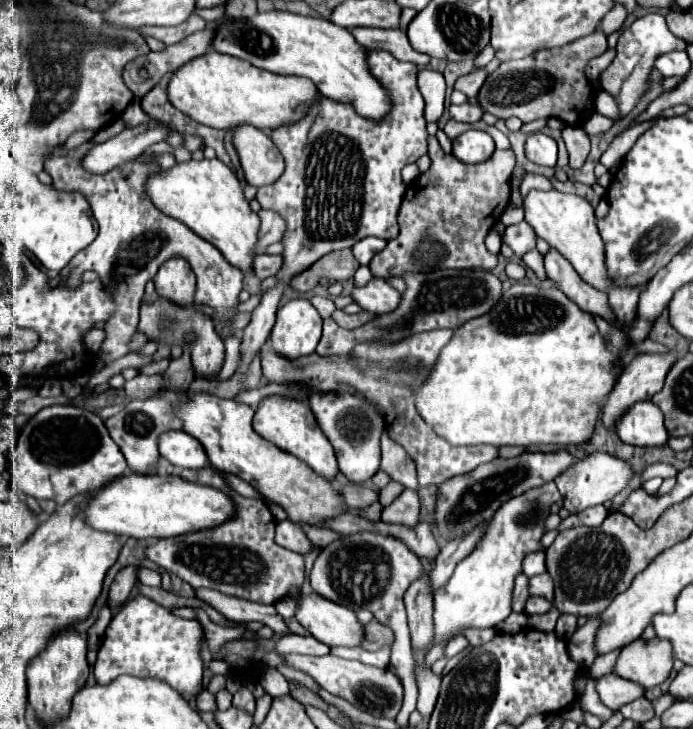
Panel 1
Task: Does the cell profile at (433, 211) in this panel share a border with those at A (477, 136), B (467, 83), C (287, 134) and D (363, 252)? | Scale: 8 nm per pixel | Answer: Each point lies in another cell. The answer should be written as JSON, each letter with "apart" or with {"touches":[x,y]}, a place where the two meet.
{"A":{"touches":[472,163]},"B":"apart","C":{"touches":[397,216]},"D":{"touches":[377,252]}}

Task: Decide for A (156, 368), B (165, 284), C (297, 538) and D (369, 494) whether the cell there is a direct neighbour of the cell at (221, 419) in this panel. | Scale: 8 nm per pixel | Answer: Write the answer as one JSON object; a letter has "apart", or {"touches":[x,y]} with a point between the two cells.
{"A":"apart","B":"apart","C":{"touches":[293,522]},"D":{"touches":[342,496]}}

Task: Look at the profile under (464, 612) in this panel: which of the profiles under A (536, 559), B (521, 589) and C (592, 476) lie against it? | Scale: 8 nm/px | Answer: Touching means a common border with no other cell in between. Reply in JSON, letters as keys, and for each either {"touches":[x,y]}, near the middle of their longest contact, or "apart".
{"A":{"touches":[528,554]},"B":{"touches":[512,591]},"C":{"touches":[558,490]}}

